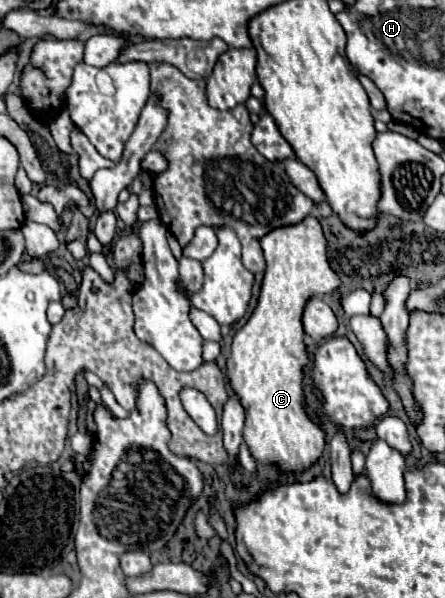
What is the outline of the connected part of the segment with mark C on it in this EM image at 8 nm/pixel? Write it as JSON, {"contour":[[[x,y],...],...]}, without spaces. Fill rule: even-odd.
{"contour":[[[312,214],[298,224],[282,226],[282,228],[276,228],[274,232],[268,232],[266,236],[262,236],[260,244],[266,258],[264,282],[262,282],[256,310],[234,336],[232,354],[226,364],[228,378],[230,378],[232,390],[236,392],[236,396],[240,398],[246,410],[244,440],[250,448],[252,458],[260,462],[274,462],[284,470],[292,470],[292,472],[306,470],[322,456],[322,450],[326,444],[326,432],[322,424],[310,418],[304,404],[304,376],[306,376],[306,366],[310,364],[310,354],[304,344],[302,308],[306,308],[306,300],[310,300],[310,296],[330,294],[336,288],[340,288],[342,280],[330,264],[322,224],[318,224],[318,218]]]}

